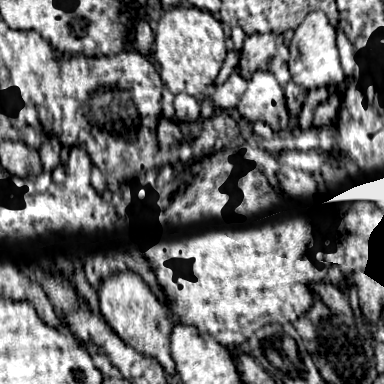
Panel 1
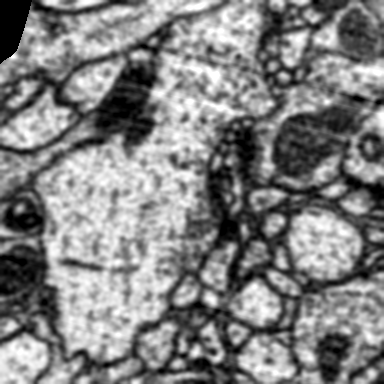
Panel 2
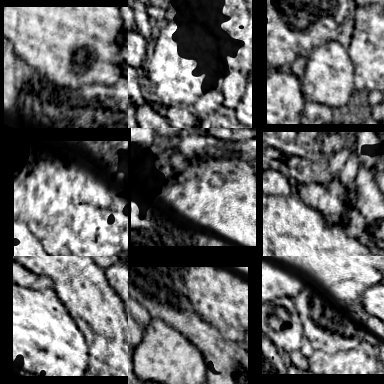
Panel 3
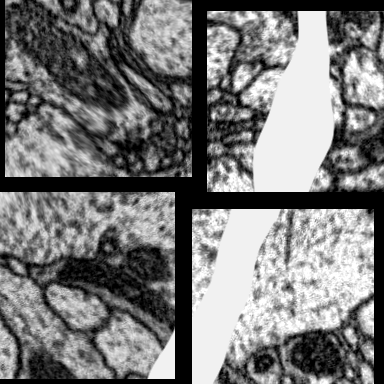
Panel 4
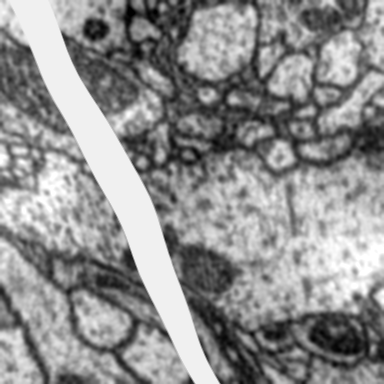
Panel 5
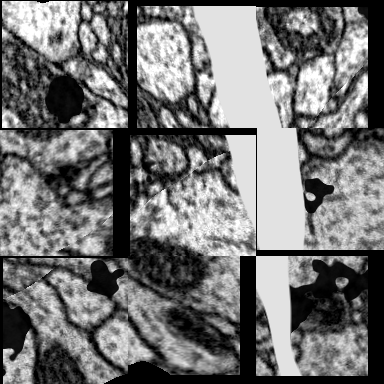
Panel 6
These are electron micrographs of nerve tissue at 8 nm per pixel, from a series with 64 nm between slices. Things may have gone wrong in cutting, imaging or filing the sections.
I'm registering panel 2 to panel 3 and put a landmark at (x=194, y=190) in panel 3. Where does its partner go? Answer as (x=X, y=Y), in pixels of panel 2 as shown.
(x=193, y=206)

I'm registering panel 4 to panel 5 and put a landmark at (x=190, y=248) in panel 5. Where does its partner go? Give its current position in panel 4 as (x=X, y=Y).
(x=136, y=241)

